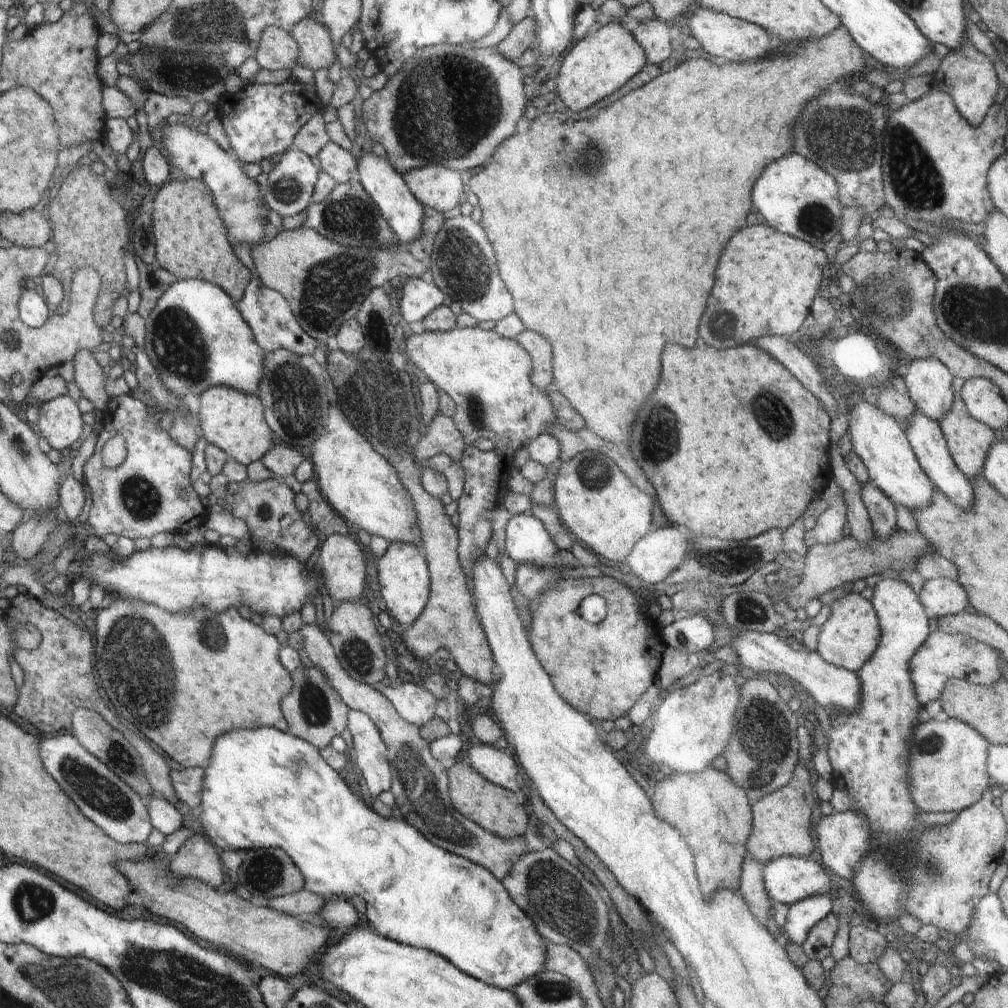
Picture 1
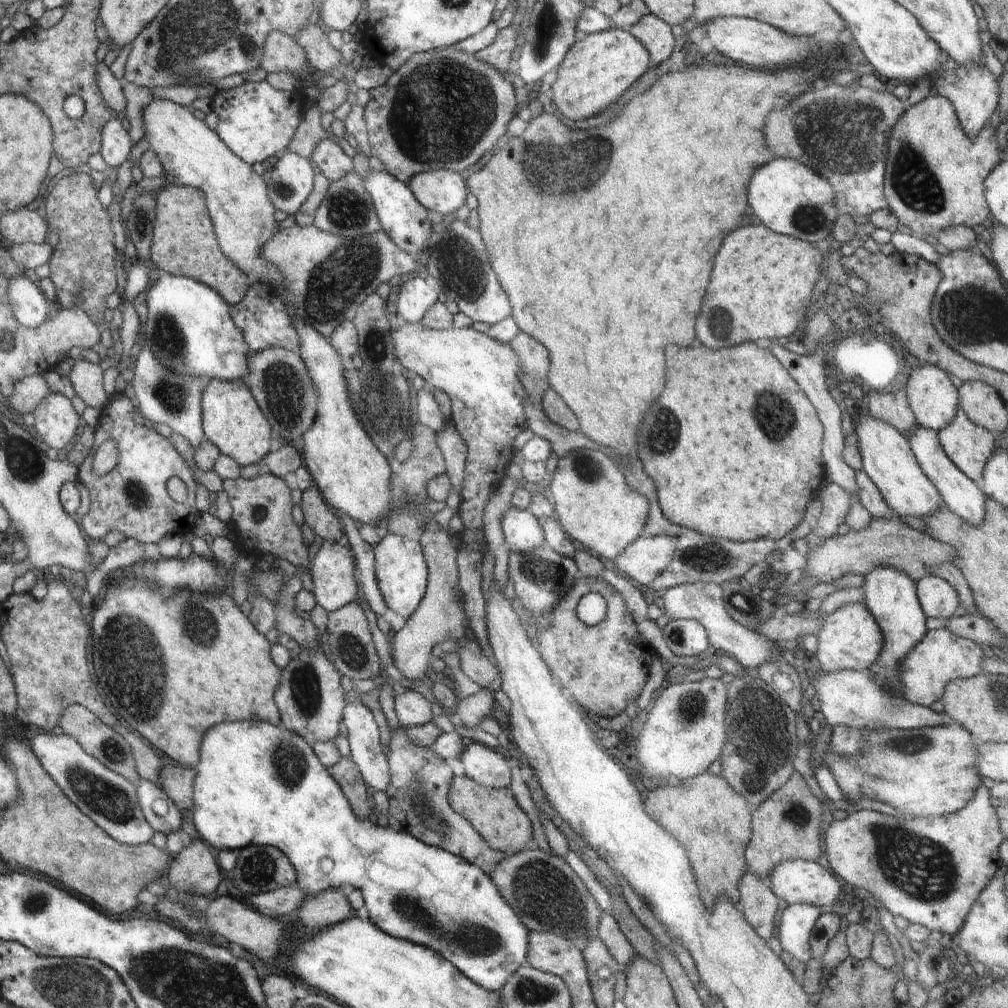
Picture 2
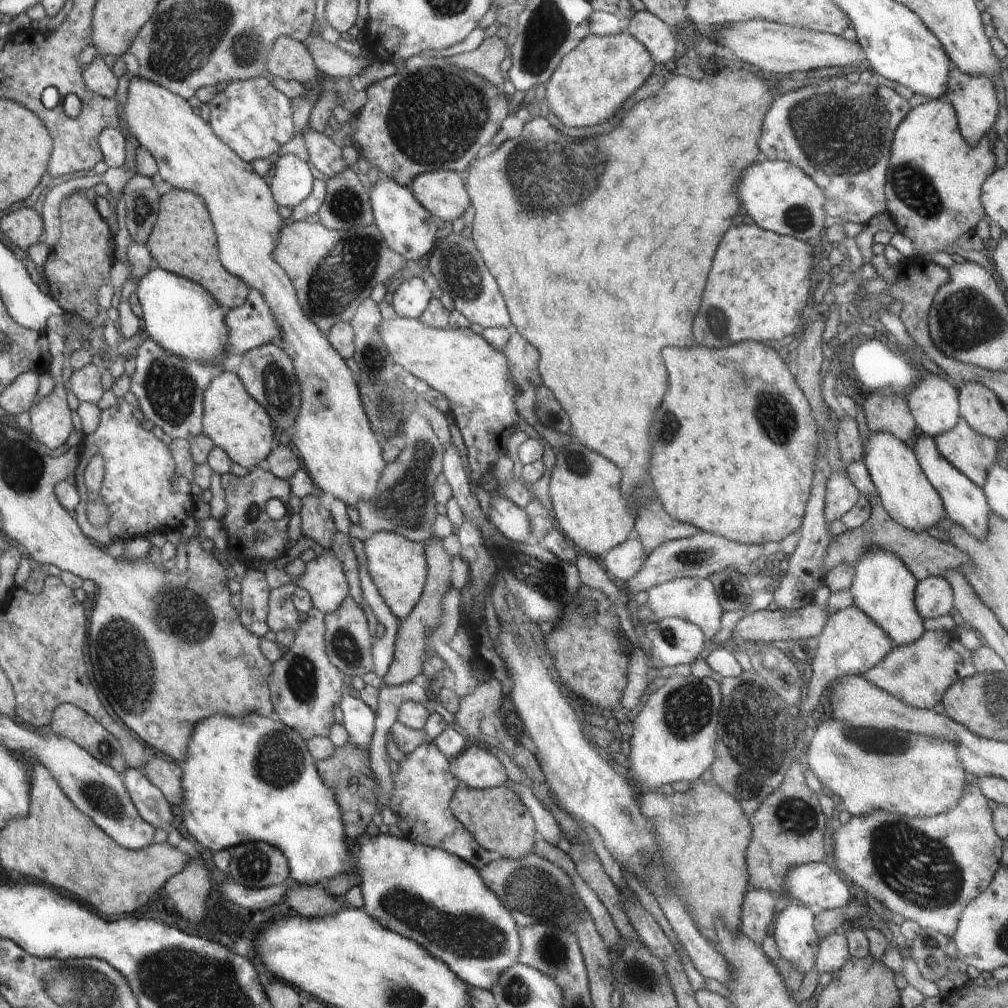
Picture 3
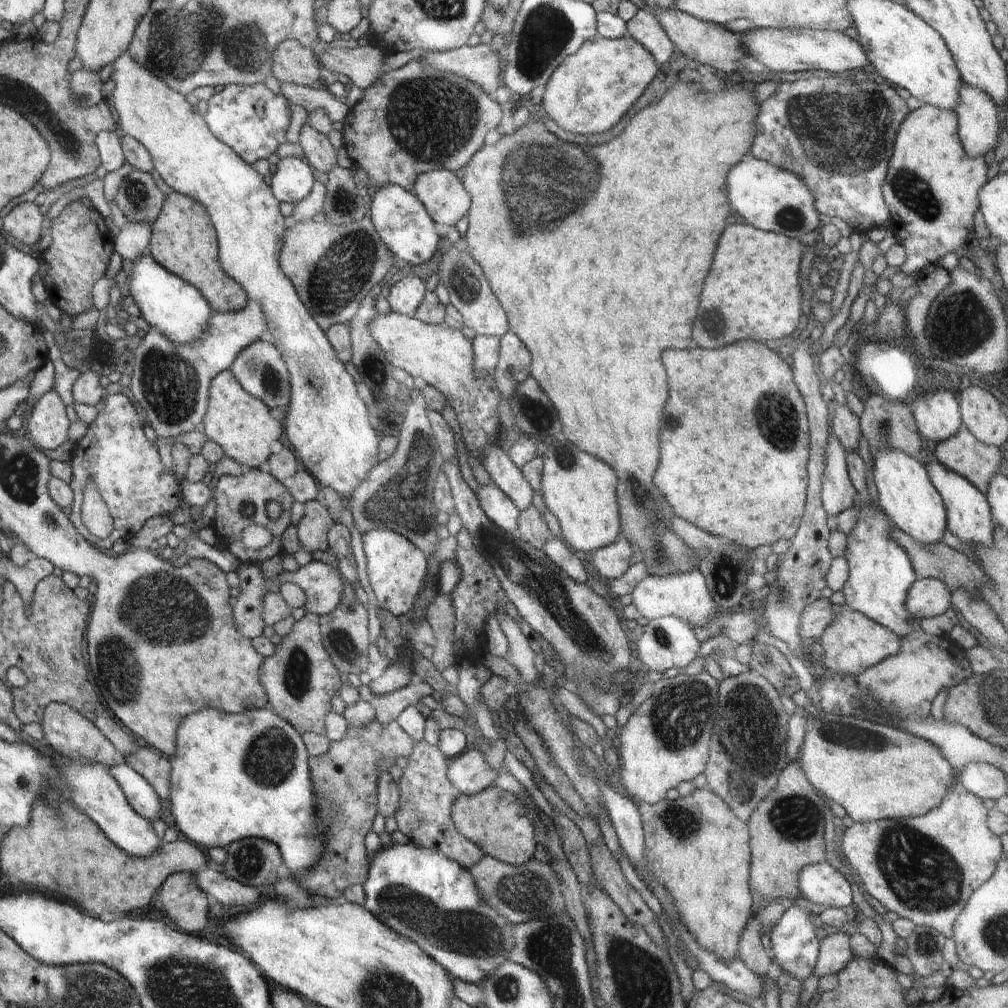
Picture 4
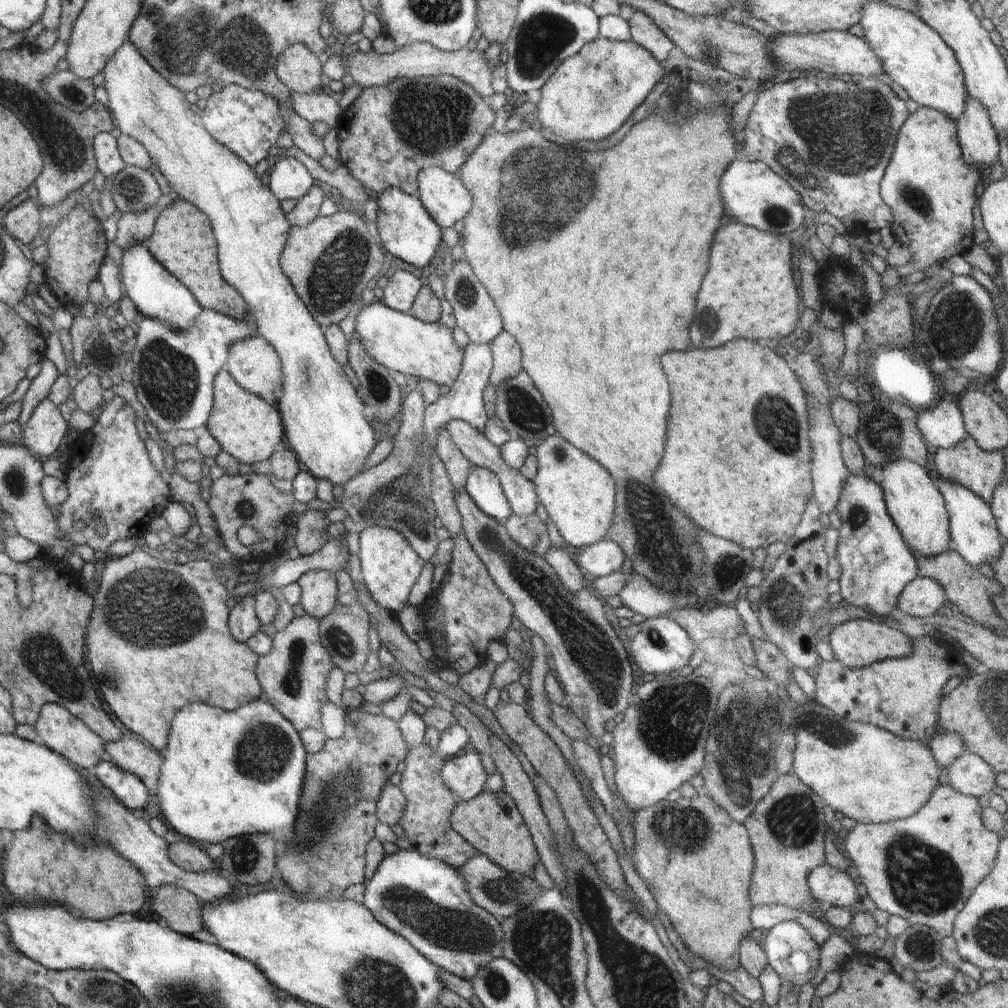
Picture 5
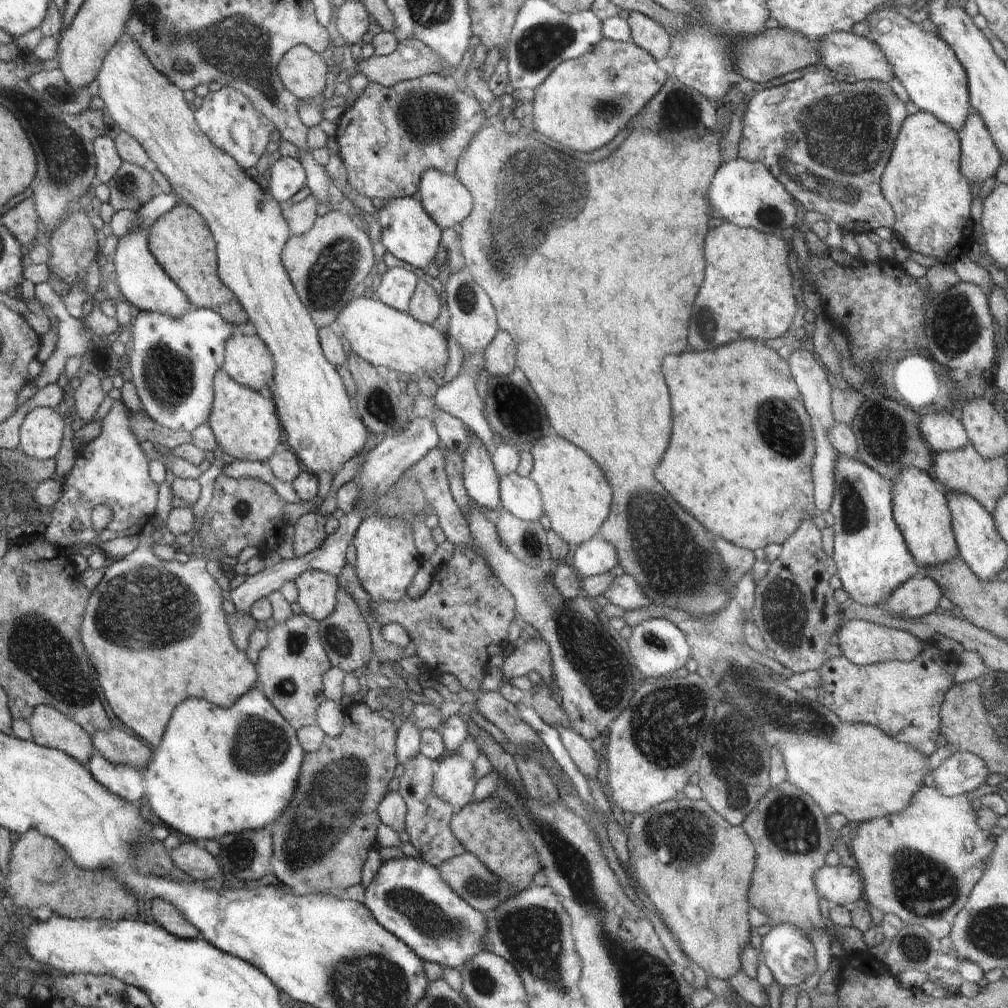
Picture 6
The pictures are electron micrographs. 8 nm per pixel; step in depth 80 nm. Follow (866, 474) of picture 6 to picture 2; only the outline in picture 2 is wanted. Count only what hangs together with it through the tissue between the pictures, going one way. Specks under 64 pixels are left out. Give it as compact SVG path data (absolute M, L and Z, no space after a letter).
M879 567L863 577L862 585L865 594L864 604L873 614L874 620L883 633L883 649L867 671L884 690L888 690L894 697L902 698L899 687L901 680L897 677L901 674L899 665L905 655L927 633L925 623L927 616L918 600L916 582L907 574L892 567Z

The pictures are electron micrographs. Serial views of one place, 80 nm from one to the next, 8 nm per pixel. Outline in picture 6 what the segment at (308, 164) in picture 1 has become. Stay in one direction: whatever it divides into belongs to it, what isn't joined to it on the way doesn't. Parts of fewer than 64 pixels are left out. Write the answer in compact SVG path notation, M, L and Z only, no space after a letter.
M282 156L268 172L269 192L280 205L288 202L306 184L307 174L304 174L303 164L298 159Z

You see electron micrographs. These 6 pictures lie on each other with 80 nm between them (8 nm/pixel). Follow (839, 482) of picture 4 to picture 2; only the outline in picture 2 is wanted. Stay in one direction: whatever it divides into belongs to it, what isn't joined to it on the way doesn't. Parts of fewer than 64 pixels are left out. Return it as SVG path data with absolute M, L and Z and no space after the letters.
M828 481L824 490L819 492L819 499L822 502L822 512L815 528L822 539L829 539L838 535L838 526L845 522L851 505L851 495L841 486Z

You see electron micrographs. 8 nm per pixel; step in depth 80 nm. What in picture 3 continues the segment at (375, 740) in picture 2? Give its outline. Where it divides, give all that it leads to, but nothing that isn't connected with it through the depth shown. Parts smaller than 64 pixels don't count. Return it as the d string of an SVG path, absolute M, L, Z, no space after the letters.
M344 694L340 701L342 726L351 737L351 741L362 749L368 749L375 731L376 716L360 698Z

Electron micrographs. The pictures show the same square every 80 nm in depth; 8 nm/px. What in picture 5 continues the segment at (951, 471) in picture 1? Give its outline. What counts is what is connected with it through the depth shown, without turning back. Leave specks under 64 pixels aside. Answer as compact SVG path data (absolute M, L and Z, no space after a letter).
M940 478L937 484L948 510L951 549L960 554L970 566L977 569L981 564L989 563L994 558L998 560L998 556L1002 554L1002 548L1004 548L1004 540L998 533L991 507L966 486Z

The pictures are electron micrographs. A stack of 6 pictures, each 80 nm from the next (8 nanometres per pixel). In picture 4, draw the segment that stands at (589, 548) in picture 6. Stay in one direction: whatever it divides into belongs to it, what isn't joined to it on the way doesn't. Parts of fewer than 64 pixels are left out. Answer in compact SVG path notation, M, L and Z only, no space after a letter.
M621 537L590 554L587 564L605 582L613 581L630 568L630 558L635 550L635 546L626 537Z

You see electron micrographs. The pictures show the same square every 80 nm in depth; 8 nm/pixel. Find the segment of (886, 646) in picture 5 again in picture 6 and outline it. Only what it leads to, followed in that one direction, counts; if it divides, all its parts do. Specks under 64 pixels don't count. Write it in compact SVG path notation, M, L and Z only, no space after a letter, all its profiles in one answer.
M859 619L845 621L838 629L838 648L848 658L852 664L856 665L874 665L889 661L912 662L920 656L924 648L924 643L914 634L906 630L897 630L888 628L888 626L879 626L870 621Z

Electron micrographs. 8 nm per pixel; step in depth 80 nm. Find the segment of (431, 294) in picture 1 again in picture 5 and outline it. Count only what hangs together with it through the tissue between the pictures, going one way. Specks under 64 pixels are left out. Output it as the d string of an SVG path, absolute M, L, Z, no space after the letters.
M398 271L384 288L383 304L401 313L410 313L422 289L422 282L408 271Z

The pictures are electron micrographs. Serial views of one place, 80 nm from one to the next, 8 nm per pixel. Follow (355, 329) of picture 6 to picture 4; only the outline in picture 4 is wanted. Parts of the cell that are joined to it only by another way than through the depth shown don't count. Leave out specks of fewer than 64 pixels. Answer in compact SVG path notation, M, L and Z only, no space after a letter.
M396 311L379 313L371 322L371 331L393 366L406 370L413 378L423 378L428 385L444 394L456 413L464 444L473 456L480 457L481 449L487 445L500 447L496 442L502 425L498 409L501 392L492 374L477 375L472 339L463 336L460 329L431 325Z

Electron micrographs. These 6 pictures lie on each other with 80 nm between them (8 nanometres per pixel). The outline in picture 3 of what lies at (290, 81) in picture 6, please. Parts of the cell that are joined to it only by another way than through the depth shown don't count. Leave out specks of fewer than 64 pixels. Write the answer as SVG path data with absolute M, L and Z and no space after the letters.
M280 35L275 38L267 62L268 71L272 76L302 84L314 83L320 74L307 46L289 36Z

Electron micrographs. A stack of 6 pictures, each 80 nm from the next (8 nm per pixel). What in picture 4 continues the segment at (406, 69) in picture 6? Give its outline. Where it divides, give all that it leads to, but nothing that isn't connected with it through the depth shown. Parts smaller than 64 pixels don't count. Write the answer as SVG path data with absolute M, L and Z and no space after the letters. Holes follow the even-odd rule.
M373 42L355 49L326 44L324 51L316 52L316 58L319 59L322 68L334 76L337 74L347 76L353 86L358 86L362 90L371 85L384 69L387 69L384 63L385 56ZM479 43L471 47L461 46L456 50L451 51L427 51L428 53L419 58L427 67L434 68L444 72L451 72L472 82L480 85L488 94L494 93L500 88L502 83L502 70L503 70L503 53L495 51L490 43Z

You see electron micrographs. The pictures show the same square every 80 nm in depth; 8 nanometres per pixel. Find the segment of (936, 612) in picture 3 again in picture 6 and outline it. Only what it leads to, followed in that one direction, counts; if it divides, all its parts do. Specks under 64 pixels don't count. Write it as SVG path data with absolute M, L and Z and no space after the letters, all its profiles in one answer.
M925 575L910 578L888 596L885 603L888 612L903 618L922 618L934 613L942 598L942 592Z

